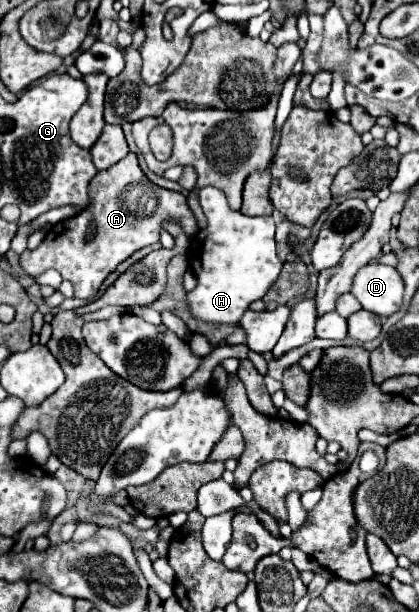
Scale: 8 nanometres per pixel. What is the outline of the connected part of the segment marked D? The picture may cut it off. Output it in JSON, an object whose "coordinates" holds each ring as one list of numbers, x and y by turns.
{"coordinates":[[369,262,355,274,351,294,365,310,377,316,391,316,403,302,403,280,393,266]]}

